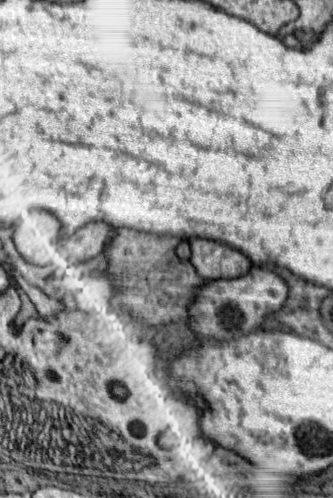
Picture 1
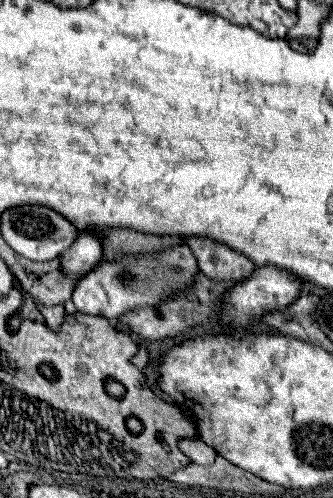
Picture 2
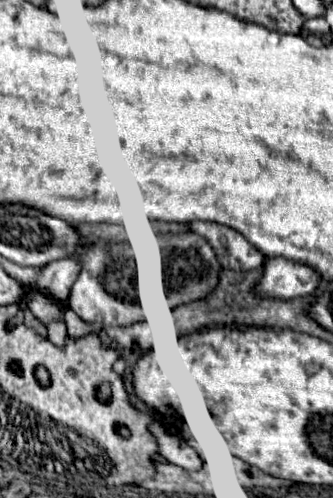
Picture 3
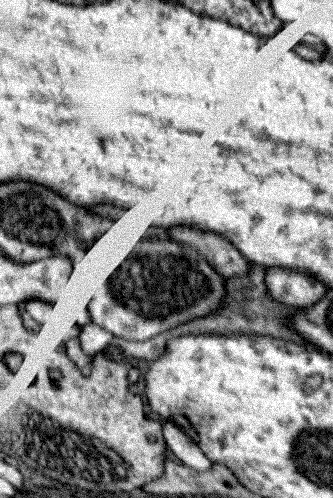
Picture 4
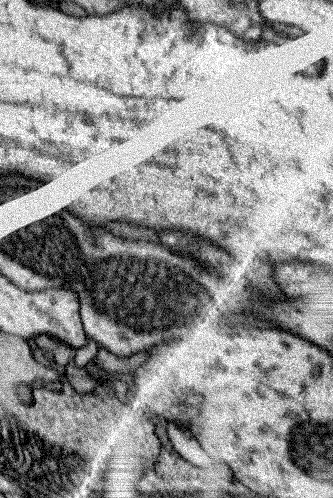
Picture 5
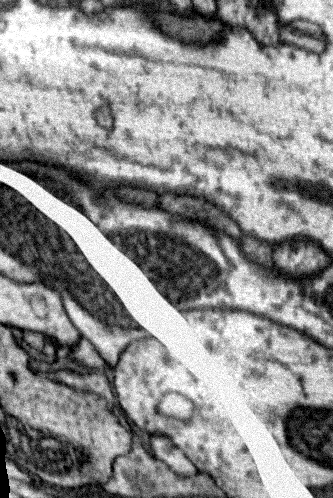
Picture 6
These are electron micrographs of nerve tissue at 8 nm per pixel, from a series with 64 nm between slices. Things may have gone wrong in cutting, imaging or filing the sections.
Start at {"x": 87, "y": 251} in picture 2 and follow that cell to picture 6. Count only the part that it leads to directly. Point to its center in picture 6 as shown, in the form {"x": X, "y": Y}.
{"x": 30, "y": 307}

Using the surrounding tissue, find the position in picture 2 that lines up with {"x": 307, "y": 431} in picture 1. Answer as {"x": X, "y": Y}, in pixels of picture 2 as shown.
{"x": 310, "y": 436}

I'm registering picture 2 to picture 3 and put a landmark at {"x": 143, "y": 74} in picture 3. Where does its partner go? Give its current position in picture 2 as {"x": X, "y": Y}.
{"x": 132, "y": 79}

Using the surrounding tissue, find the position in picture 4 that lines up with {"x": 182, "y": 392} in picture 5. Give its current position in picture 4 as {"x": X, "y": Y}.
{"x": 178, "y": 397}

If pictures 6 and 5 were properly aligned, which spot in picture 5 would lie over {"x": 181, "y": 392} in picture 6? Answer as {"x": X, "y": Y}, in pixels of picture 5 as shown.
{"x": 198, "y": 386}

